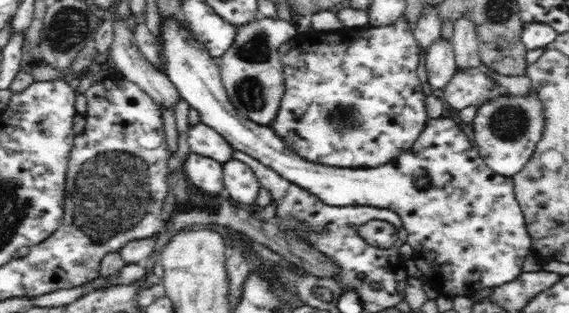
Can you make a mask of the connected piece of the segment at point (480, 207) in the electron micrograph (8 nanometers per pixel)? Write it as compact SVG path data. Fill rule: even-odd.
M167 19L159 30L167 63L165 74L176 86L181 99L187 101L190 108L193 107L198 111L199 121L223 135L224 140L234 150L252 156L264 166L276 171L280 177L310 192L327 205L366 204L370 207L392 209L400 216L407 231L406 242L414 248L412 259L424 279L423 285L440 291L441 295L446 297L472 297L477 291L505 285L523 274L522 263L532 253L532 242L523 212L515 198L512 178L498 175L485 165L477 148L471 143L469 129L465 126L456 123L450 117L428 118L427 126L423 129L426 136L420 139L420 143L415 143L411 150L404 152L394 161L374 169L348 170L308 162L291 151L270 125L260 125L238 112L222 83L217 60L196 40L196 37L188 33L188 30L184 30L180 23L172 22L172 19ZM418 171L428 174L430 187L426 191L419 191L415 187L415 176Z

